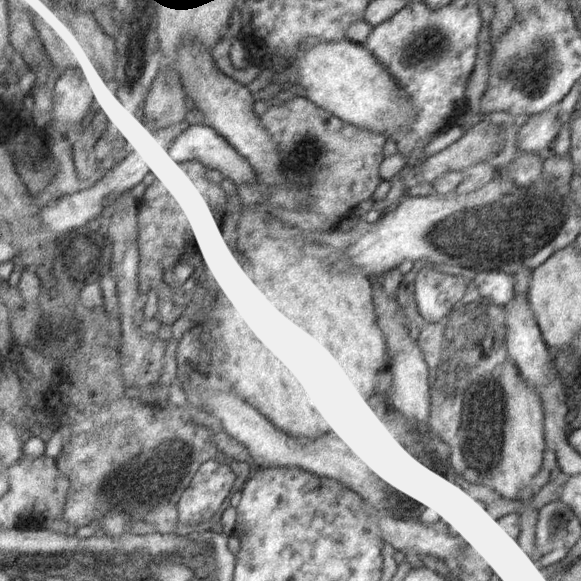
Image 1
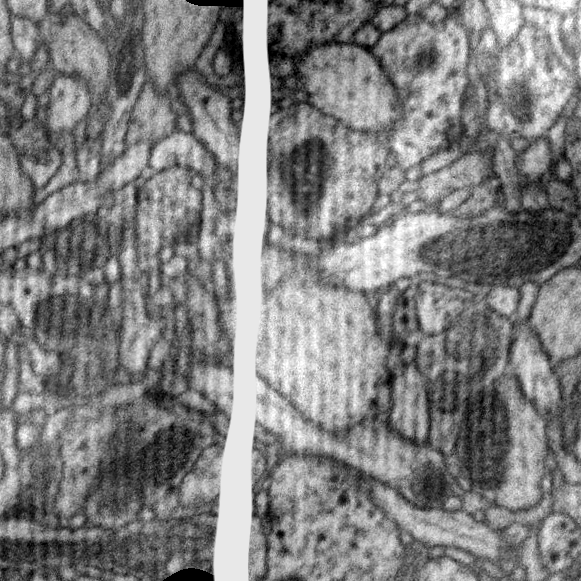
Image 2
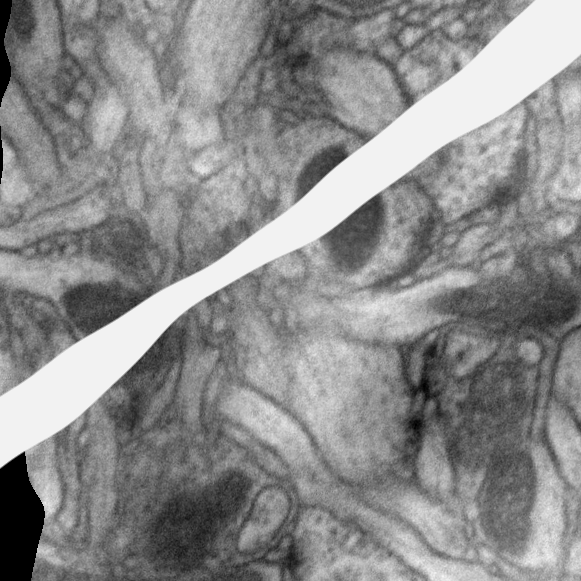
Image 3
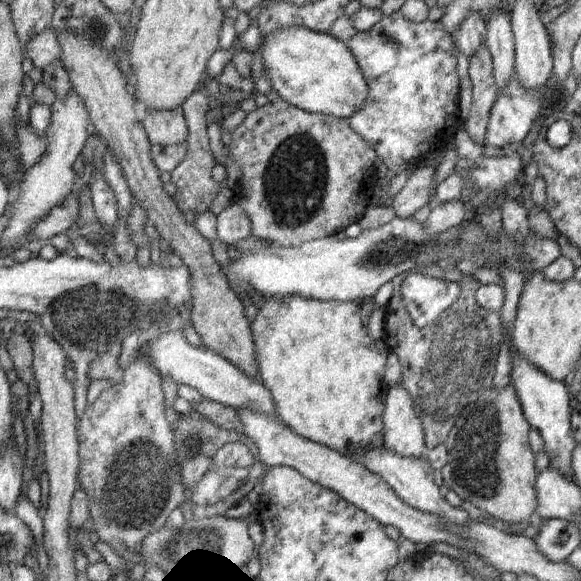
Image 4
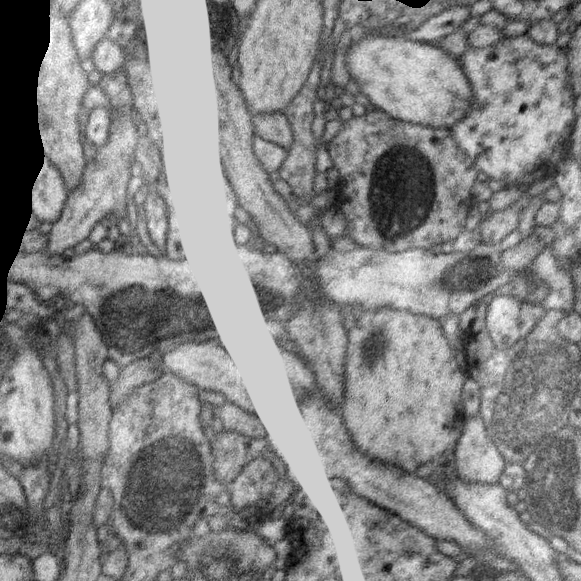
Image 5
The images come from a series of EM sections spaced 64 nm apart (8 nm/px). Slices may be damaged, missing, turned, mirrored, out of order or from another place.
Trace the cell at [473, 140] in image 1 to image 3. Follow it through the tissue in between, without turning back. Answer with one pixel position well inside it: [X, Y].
[467, 251]

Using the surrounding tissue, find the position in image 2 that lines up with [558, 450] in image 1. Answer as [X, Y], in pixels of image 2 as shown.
[560, 459]

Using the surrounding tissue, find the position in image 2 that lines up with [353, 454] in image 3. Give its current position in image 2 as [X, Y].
[330, 412]

